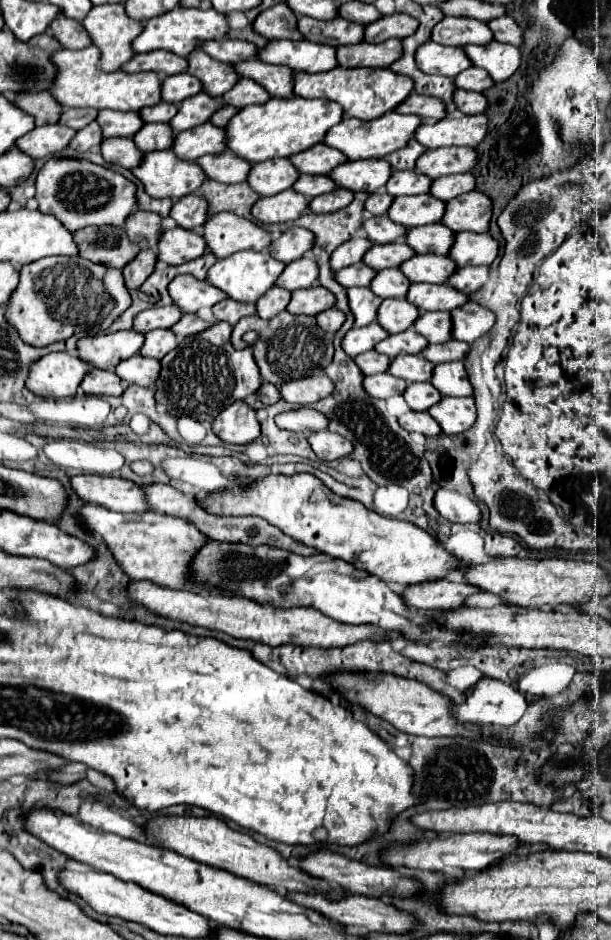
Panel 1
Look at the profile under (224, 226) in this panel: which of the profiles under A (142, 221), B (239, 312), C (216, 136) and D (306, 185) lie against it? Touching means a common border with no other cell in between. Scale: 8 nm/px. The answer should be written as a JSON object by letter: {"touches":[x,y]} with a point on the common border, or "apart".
{"A":"apart","B":"apart","C":"apart","D":"apart"}

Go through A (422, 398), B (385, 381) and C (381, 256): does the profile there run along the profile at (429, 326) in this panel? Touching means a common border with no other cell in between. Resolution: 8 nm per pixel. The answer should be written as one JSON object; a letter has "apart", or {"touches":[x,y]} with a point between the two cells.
{"A":"apart","B":"apart","C":"apart"}

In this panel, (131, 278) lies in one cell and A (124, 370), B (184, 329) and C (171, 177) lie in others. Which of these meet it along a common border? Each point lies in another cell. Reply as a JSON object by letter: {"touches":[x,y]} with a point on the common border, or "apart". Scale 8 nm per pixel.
{"A":"apart","B":"apart","C":"apart"}

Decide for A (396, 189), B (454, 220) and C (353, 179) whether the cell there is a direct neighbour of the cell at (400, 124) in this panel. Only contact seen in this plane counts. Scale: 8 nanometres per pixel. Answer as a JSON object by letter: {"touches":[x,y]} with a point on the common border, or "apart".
{"A":"apart","B":"apart","C":{"touches":[364,159]}}

